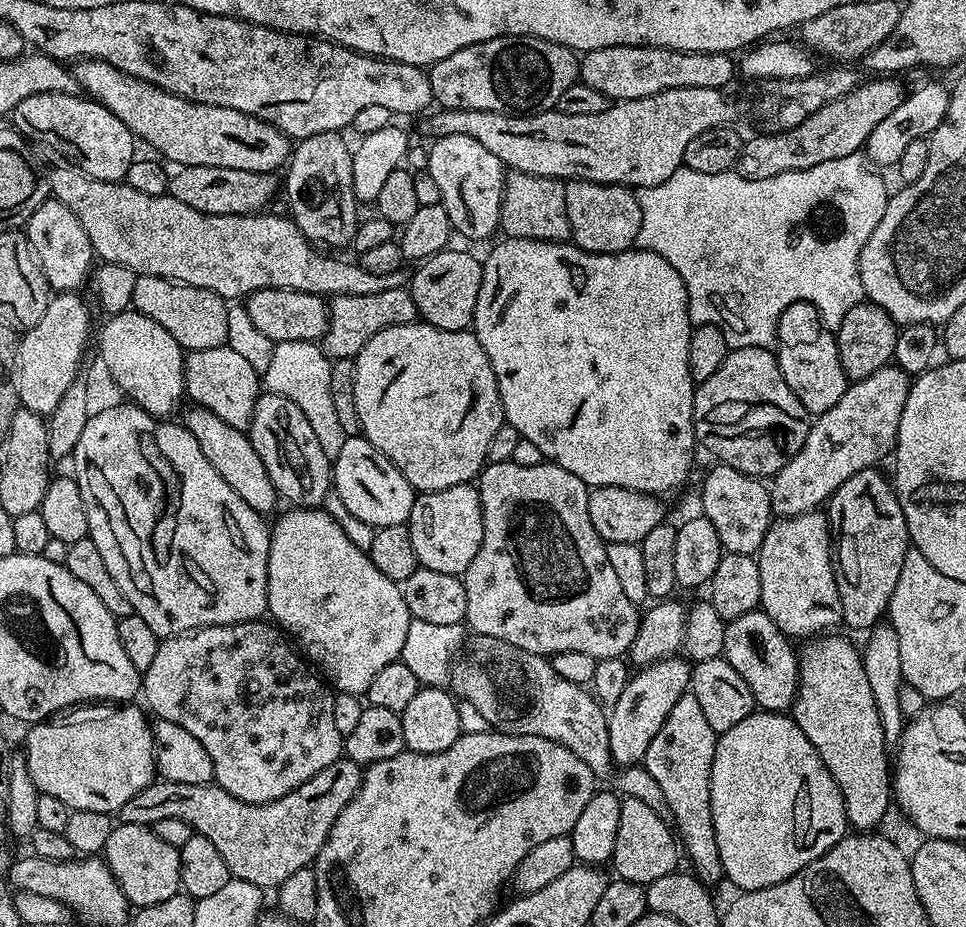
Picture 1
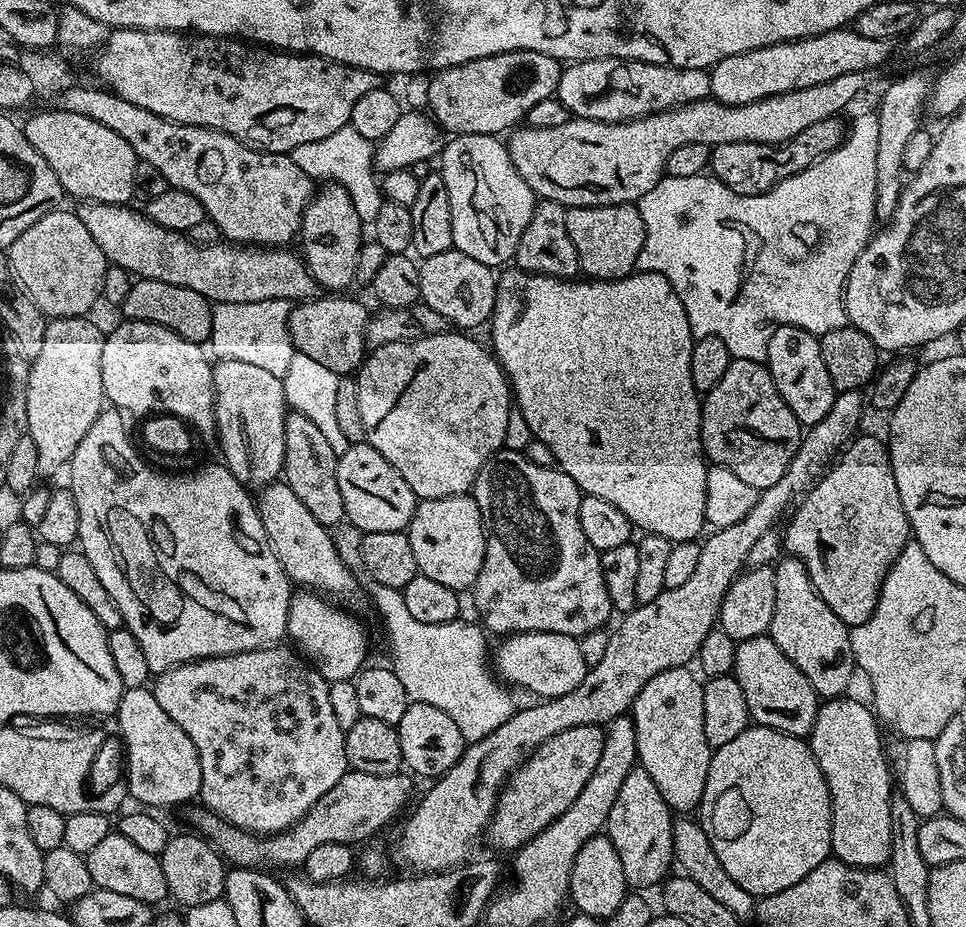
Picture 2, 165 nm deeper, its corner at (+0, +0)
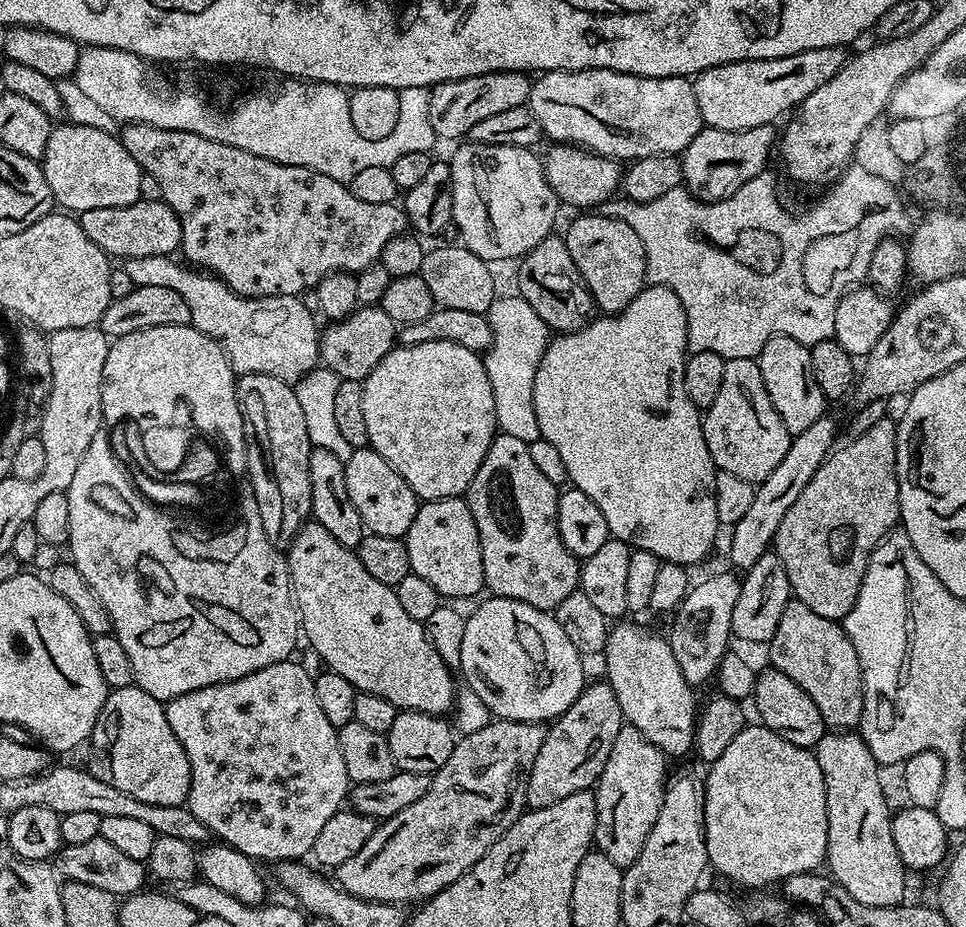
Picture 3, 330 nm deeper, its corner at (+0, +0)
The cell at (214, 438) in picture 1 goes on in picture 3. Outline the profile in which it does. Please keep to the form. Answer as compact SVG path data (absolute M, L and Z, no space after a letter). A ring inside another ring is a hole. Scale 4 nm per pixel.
M309 522L300 527L300 533L287 545L286 559L303 639L305 636L309 646L324 659L323 667L327 671L342 674L357 692L378 694L378 698L394 702L398 710L443 717L444 711L453 707L458 695L458 687L452 681L453 669L432 645L425 625L406 614L406 609L398 602L395 587L371 576L353 549L342 546L326 526Z

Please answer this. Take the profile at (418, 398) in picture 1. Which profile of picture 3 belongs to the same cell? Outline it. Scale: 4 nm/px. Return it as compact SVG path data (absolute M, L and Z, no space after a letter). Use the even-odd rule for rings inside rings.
M458 342L400 344L390 349L362 383L368 443L398 470L406 486L414 490L417 501L463 497L474 482L474 474L478 474L478 466L482 466L482 458L486 458L486 450L490 450L492 437L498 432L494 390L490 390L481 353L466 350Z

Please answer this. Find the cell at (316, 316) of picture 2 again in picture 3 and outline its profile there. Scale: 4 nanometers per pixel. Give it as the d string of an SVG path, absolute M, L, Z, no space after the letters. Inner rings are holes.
M379 306L357 307L345 320L329 323L327 327L320 332L320 364L341 380L363 382L398 340L398 325Z

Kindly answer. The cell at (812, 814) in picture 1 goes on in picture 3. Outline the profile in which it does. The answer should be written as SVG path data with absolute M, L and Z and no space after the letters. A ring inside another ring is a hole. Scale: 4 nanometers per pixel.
M745 726L742 734L730 742L730 747L714 761L706 772L704 789L706 790L706 806L704 807L704 841L708 851L709 865L717 868L728 880L736 884L745 884L748 888L764 888L767 884L779 885L792 876L803 872L815 872L825 863L828 854L828 819L826 818L826 786L822 766L818 766L815 751L794 746L794 742L786 742L786 738L778 738L774 730L763 726Z

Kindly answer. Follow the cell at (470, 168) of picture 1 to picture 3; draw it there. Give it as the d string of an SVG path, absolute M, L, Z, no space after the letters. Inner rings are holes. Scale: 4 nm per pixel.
M464 142L453 156L452 166L452 224L460 231L459 243L469 248L478 258L489 262L523 258L542 238L553 235L556 215L562 202L544 173L541 157L530 148L518 146L486 146Z

